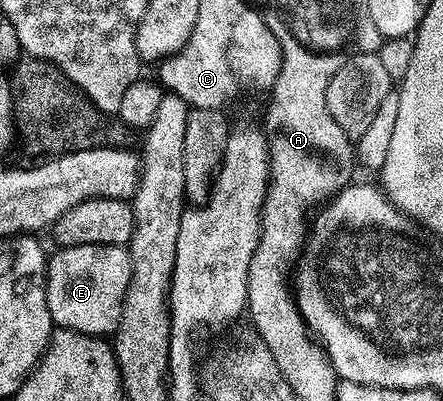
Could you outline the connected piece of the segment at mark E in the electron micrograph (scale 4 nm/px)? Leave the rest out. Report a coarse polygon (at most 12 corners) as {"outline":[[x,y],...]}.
{"outline":[[117,245],[47,260],[52,324],[114,336],[134,273]]}

